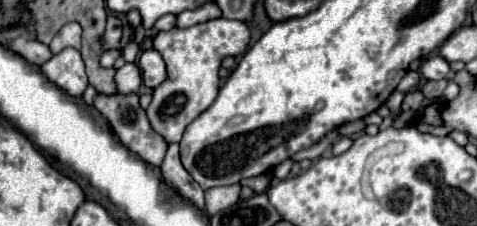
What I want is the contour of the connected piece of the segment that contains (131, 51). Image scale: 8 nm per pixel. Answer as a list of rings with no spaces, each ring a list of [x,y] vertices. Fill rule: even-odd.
[[[131,27],[132,35],[130,37],[130,40],[126,46],[126,48],[122,52],[122,56],[126,63],[133,63],[136,61],[137,56],[139,54],[139,46],[135,42],[135,28]]]

